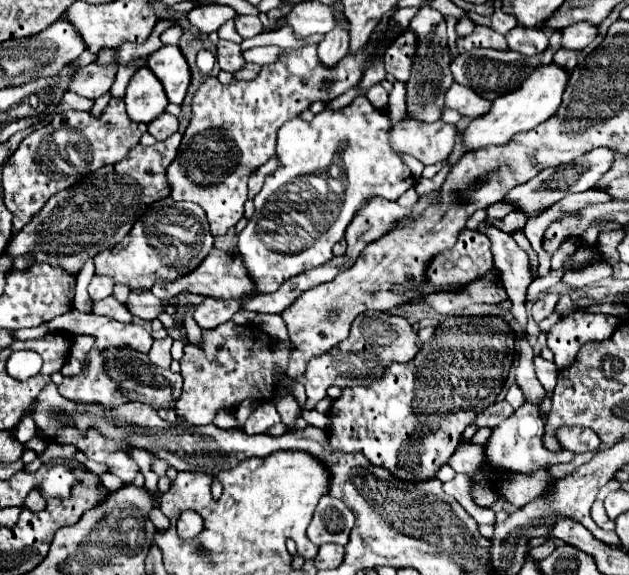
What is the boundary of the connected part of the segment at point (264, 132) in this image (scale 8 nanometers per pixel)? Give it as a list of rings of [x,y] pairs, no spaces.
[[[307,45],[297,49],[297,53],[285,51],[277,63],[265,65],[253,81],[221,85],[217,77],[207,77],[193,97],[191,123],[183,135],[175,161],[167,169],[171,199],[201,205],[213,237],[225,235],[243,217],[249,175],[275,155],[279,127],[285,121],[299,117],[311,103],[331,101],[355,87],[363,77],[363,69],[371,65],[373,59],[375,55],[365,55],[363,49],[357,57],[345,55],[341,65],[333,69],[321,69],[317,45]]]

